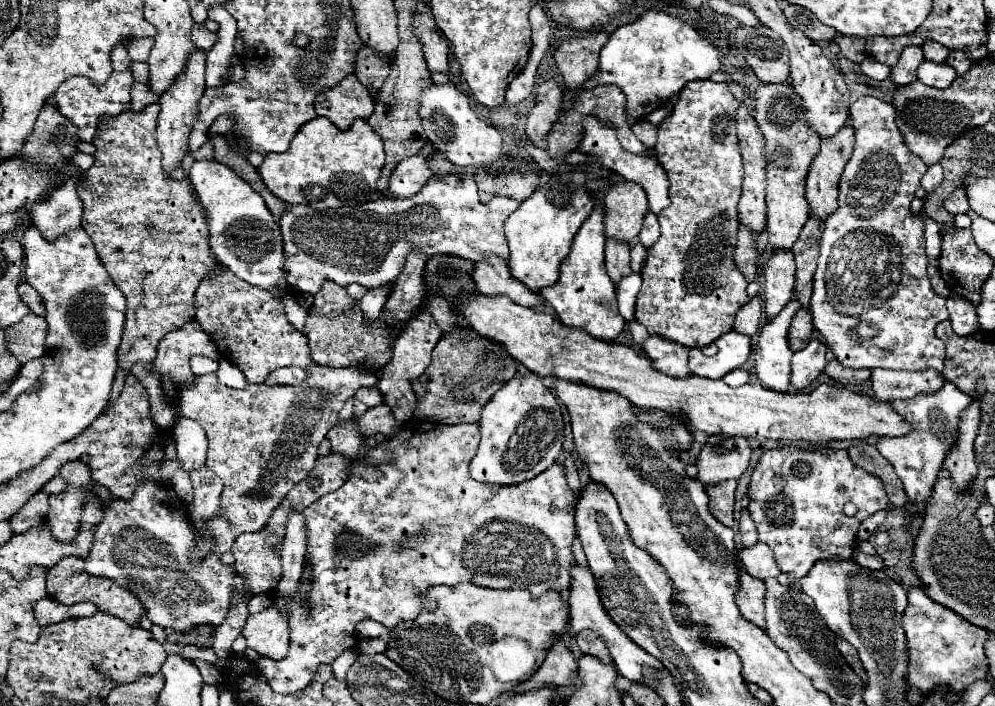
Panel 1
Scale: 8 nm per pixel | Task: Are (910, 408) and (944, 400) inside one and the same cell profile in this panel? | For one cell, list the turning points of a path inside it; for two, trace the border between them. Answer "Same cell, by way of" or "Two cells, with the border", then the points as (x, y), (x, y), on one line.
Same cell, by way of (927, 403)

